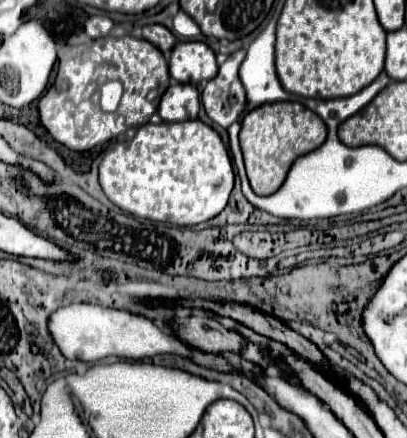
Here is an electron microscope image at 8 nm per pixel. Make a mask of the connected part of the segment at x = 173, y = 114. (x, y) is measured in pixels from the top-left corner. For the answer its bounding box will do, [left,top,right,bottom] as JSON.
[158,83,200,123]

